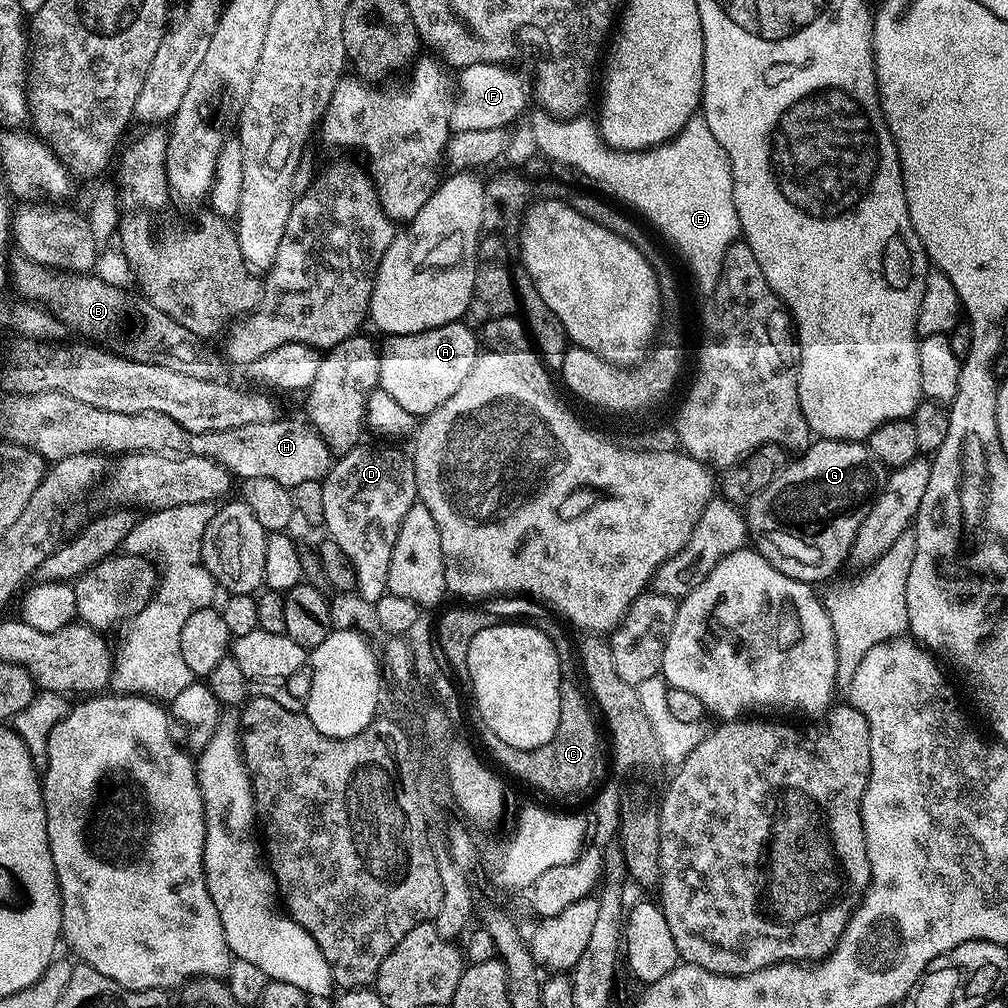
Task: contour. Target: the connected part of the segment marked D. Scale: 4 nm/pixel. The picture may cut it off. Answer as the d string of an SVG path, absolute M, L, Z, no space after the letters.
M356 445L339 457L323 480L327 535L341 546L358 574L356 592L373 605L388 592L390 557L402 522L417 503L417 478L411 455L392 446Z

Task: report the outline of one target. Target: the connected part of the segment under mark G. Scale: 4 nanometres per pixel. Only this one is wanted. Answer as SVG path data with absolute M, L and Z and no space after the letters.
M823 438L813 439L808 445L805 452L799 453L788 465L782 469L774 478L774 482L770 482L770 486L766 486L757 492L746 505L746 523L748 525L748 535L750 537L751 547L762 554L762 558L766 558L766 562L770 562L770 566L774 566L774 570L778 570L782 574L786 574L790 578L800 580L804 584L813 586L819 585L819 580L828 580L840 567L843 566L844 560L849 559L852 543L858 534L858 526L862 522L862 518L866 518L866 514L870 514L870 506L872 501L876 499L876 493L882 487L882 472L875 460L872 458L871 452L868 451L867 443L853 442L851 440L825 440Z

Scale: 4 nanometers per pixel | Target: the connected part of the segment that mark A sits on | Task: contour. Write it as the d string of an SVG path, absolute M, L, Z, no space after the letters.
M464 322L431 328L429 332L388 336L385 341L384 348L382 344L379 349L378 388L417 418L426 417L438 410L438 406L442 406L442 402L446 402L446 398L450 398L450 394L462 386L462 381L466 374L470 374L470 366L474 366L478 355L477 333Z

